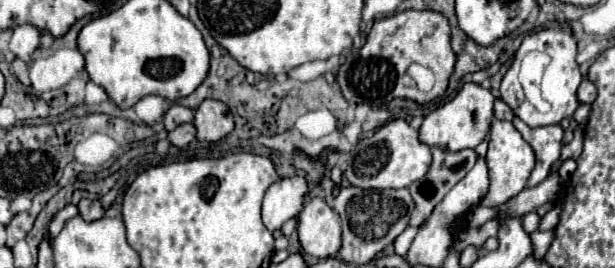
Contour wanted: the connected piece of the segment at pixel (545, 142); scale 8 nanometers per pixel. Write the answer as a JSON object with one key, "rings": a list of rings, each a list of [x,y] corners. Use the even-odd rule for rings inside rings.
{"rings":[[[514,118],[512,124],[528,140],[532,150],[536,152],[536,168],[532,170],[532,176],[528,178],[528,186],[536,186],[550,174],[552,164],[560,158],[564,132],[562,132],[562,128],[558,124],[556,126],[530,128],[520,118]]]}

